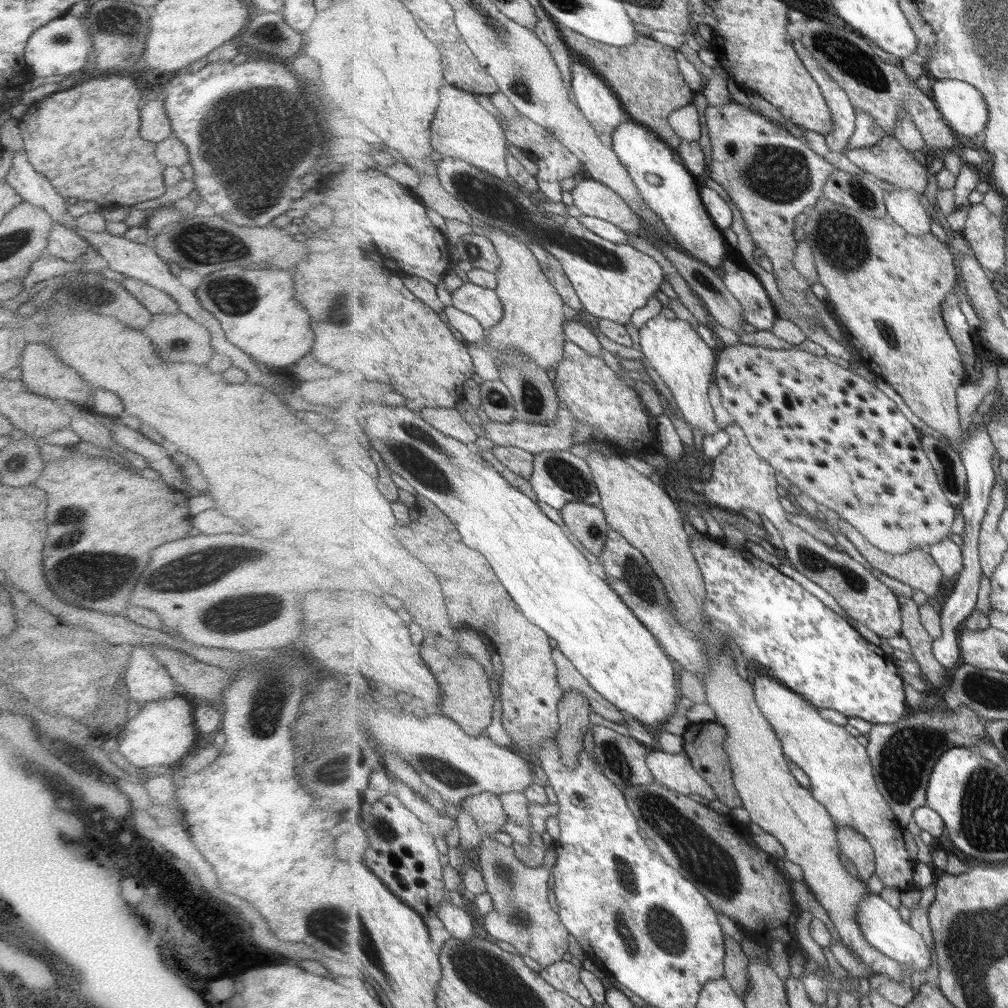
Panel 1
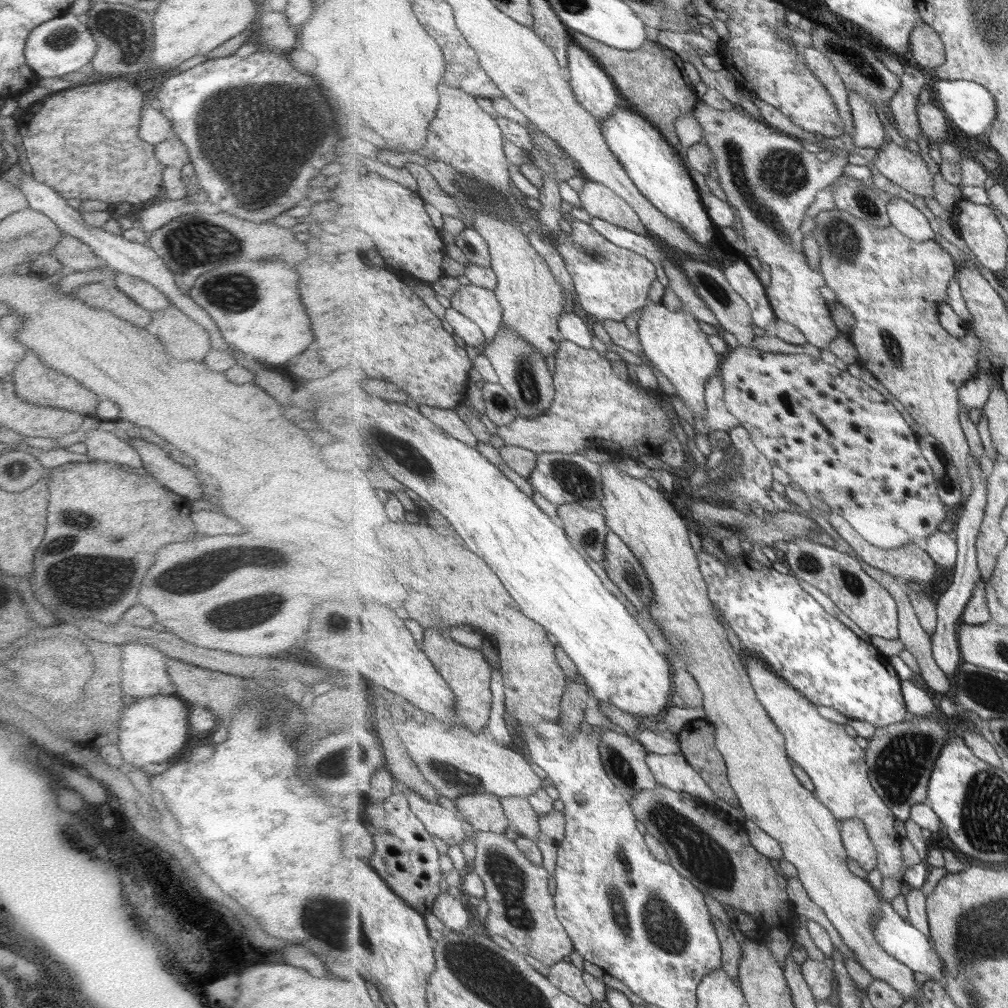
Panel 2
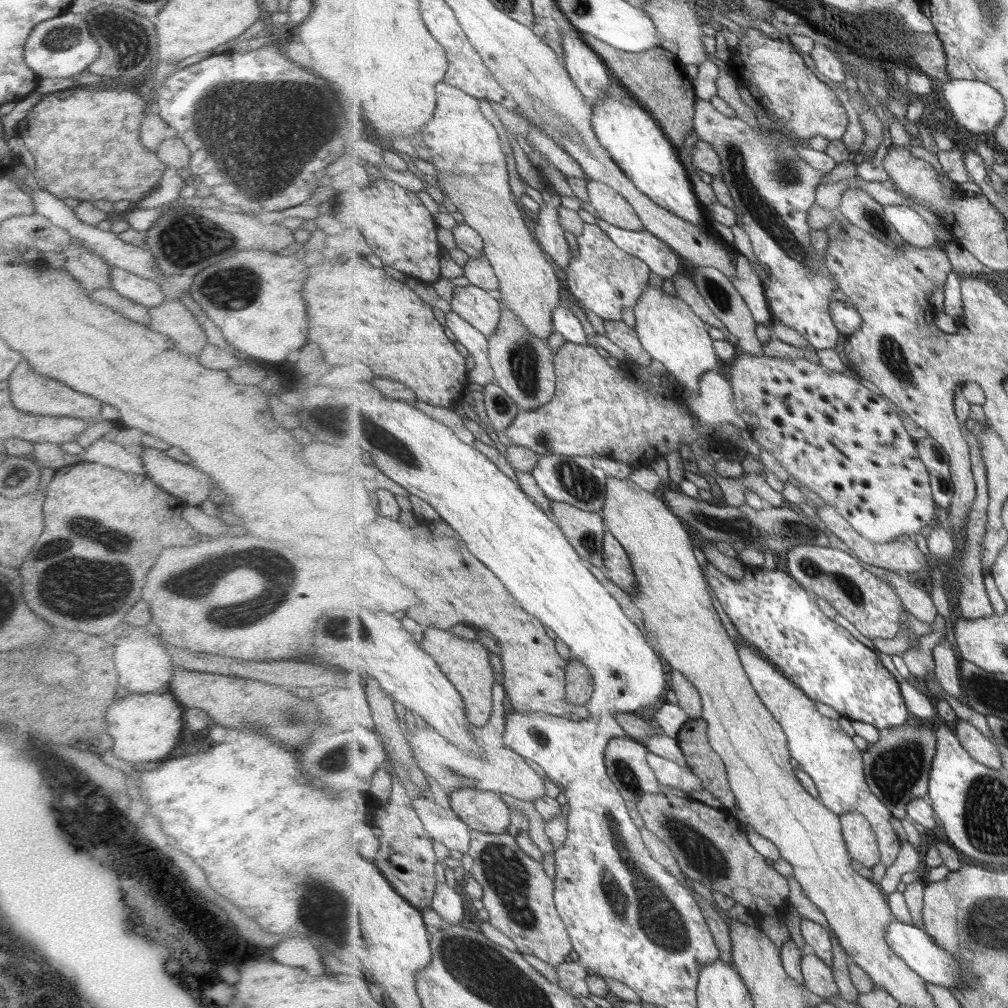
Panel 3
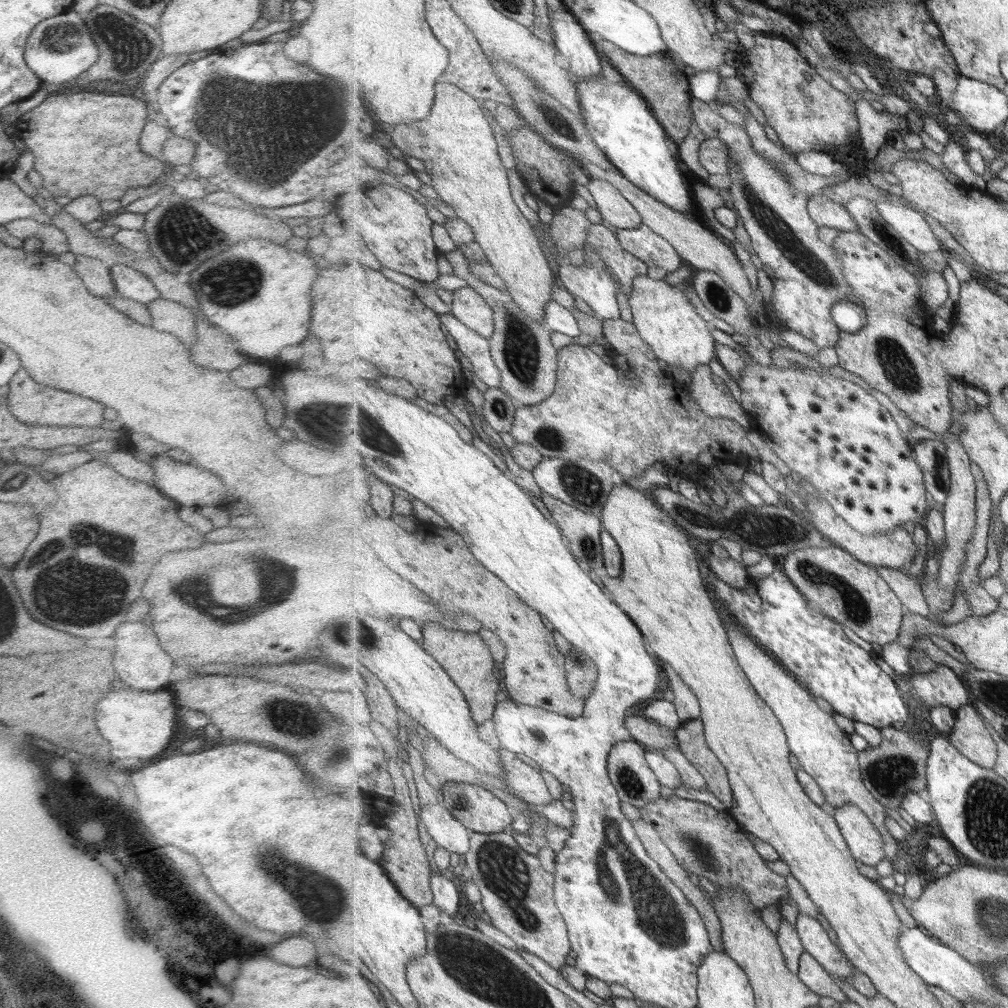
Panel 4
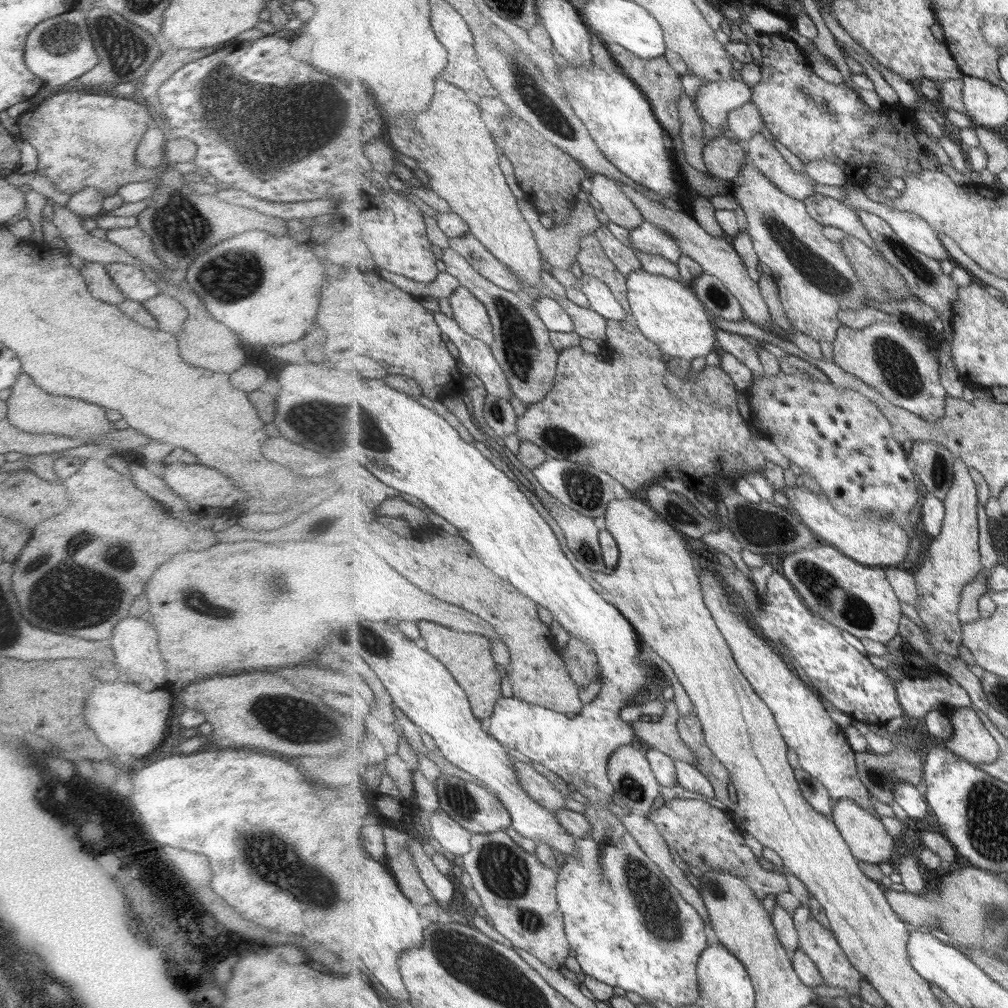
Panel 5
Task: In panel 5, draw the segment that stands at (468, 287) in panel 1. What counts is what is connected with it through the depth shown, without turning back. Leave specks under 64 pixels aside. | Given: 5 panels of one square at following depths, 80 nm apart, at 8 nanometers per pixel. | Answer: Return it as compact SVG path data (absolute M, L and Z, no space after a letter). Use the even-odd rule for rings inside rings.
M463 285L457 287L449 299L454 311L453 317L461 328L469 336L491 346L495 342L494 326L485 305Z

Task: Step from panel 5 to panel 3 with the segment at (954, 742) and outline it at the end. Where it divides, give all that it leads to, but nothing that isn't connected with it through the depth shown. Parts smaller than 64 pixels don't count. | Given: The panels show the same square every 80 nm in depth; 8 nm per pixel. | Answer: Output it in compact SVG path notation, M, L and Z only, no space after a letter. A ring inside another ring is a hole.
M959 720L955 732L963 748L975 760L988 765L989 768L1002 770L1003 763L1000 750L995 748L995 744L979 728L975 728L971 722Z

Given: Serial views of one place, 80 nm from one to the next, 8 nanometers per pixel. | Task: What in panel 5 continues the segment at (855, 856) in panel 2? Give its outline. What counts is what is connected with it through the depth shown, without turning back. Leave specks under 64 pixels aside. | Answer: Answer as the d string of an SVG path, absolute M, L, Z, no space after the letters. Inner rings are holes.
M843 797L835 802L832 818L860 862L879 866L890 862L895 838L887 832L881 817Z

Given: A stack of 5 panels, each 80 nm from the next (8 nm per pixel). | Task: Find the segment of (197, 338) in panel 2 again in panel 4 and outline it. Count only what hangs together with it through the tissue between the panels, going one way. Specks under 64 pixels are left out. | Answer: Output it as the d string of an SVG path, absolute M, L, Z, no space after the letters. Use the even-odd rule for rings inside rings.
M161 296L148 302L146 309L151 317L151 326L155 330L172 334L187 346L194 341L196 321L191 310Z

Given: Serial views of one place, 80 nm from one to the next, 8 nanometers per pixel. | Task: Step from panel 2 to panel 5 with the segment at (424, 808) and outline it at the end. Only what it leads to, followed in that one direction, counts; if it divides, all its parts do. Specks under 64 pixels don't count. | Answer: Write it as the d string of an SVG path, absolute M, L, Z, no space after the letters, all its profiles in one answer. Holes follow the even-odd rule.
M437 812L431 818L431 824L433 824L433 836L443 844L450 857L463 857L472 849L473 833L463 828L445 812Z

